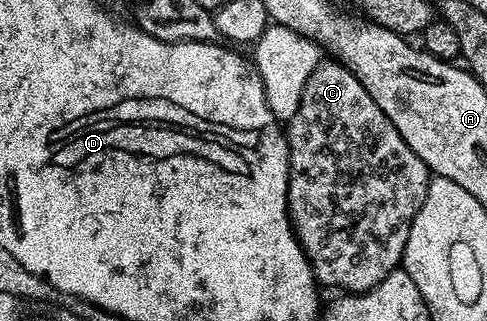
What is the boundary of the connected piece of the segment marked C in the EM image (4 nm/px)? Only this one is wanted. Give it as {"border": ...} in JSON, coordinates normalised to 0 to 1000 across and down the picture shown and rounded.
{"border":[[[663,187],[639,221],[608,358],[595,364],[583,402],[587,442],[595,461],[595,567],[591,570],[595,698],[604,704],[604,720],[616,720],[612,745],[624,745],[620,776],[628,785],[639,832],[645,835],[647,866],[663,891],[688,888],[694,907],[717,907],[721,916],[733,919],[749,913],[754,900],[772,897],[801,847],[823,829],[830,769],[838,757],[850,673],[854,657],[862,657],[862,645],[879,607],[887,542],[881,520],[862,495],[862,483],[854,483],[854,470],[846,470],[846,458],[838,458],[838,445],[830,445],[830,433],[821,433],[821,408],[813,408],[813,396],[805,396],[797,358],[789,358],[789,346],[780,346],[780,333],[772,333],[764,296],[756,296],[756,283],[747,283],[747,271],[731,246],[731,234],[723,234],[723,221],[692,187],[671,187]]]}

